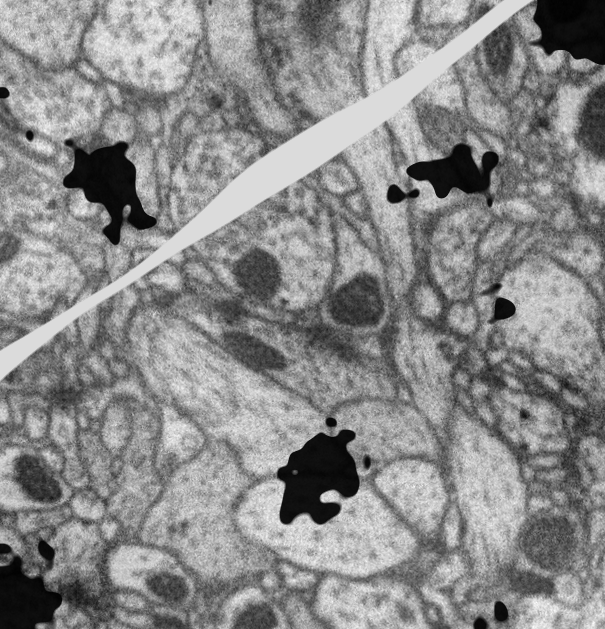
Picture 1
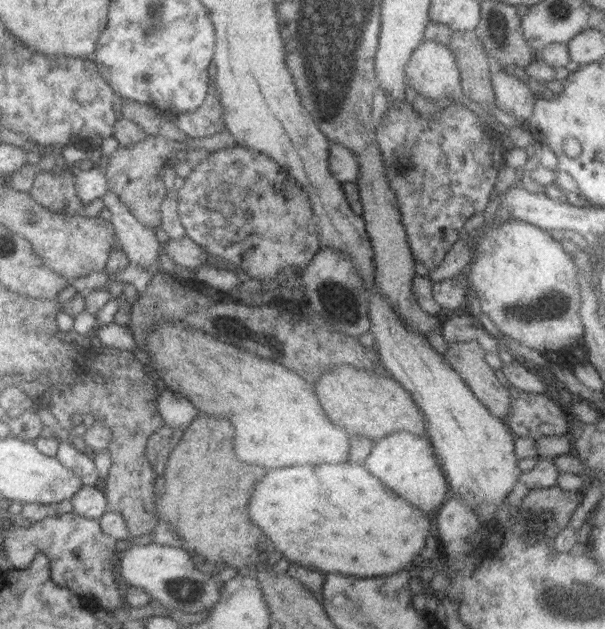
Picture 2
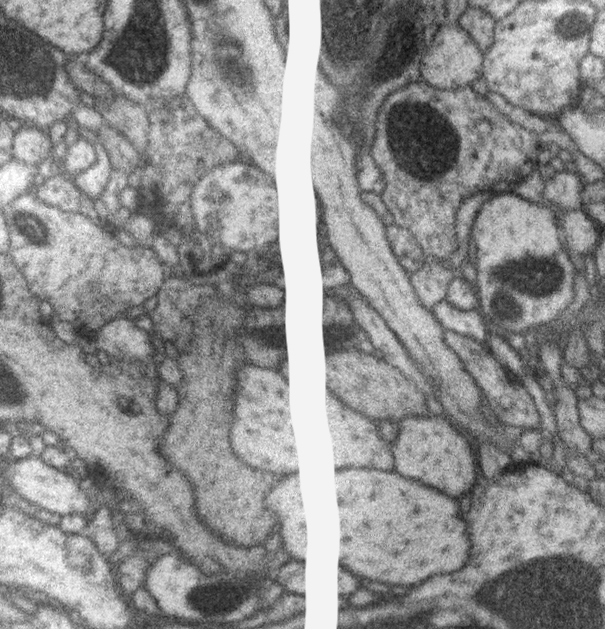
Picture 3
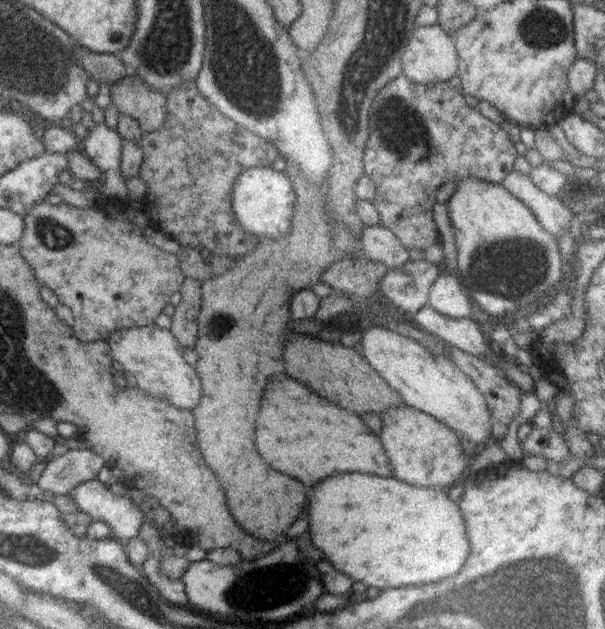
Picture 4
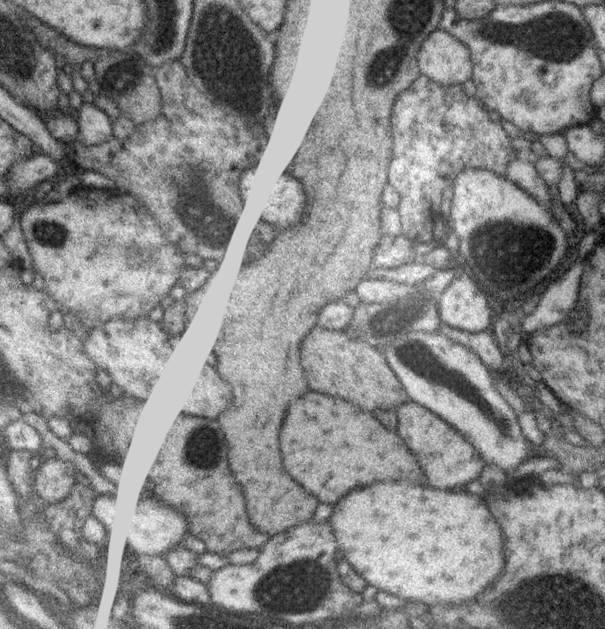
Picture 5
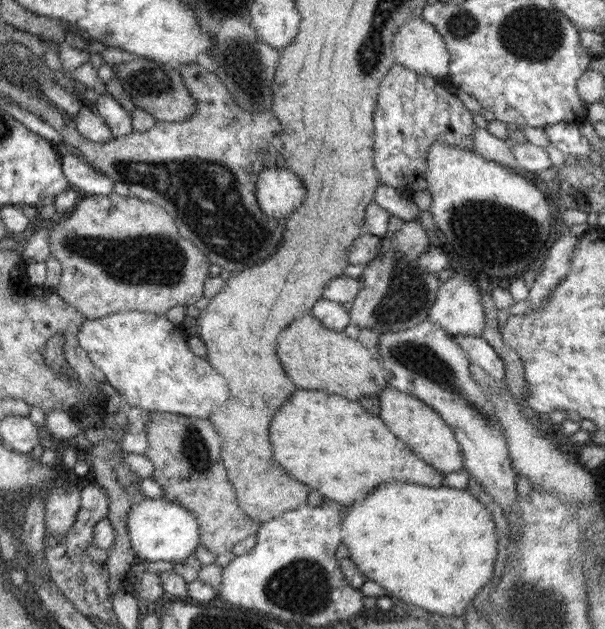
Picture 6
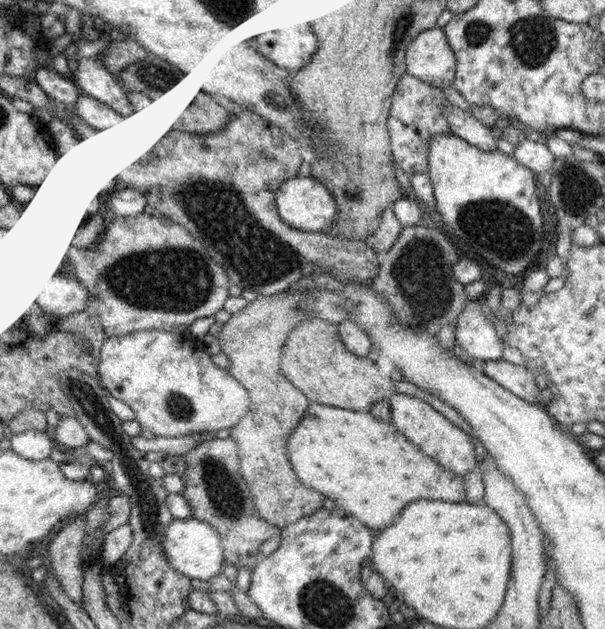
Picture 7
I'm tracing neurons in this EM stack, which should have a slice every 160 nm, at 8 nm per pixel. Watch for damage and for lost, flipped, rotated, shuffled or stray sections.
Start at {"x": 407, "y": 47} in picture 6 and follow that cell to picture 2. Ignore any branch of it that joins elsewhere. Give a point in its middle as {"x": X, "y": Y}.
{"x": 433, "y": 70}

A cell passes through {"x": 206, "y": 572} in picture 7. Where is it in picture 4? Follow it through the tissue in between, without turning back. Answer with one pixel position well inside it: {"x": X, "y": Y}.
{"x": 93, "y": 498}

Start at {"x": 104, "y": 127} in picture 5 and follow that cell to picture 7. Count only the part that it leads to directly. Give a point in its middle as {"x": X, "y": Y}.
{"x": 94, "y": 81}

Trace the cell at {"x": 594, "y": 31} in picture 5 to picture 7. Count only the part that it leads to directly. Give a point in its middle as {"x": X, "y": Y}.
{"x": 572, "y": 5}

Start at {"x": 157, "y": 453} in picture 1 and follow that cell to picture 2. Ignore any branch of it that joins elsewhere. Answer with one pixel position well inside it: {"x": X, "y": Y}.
{"x": 176, "y": 411}

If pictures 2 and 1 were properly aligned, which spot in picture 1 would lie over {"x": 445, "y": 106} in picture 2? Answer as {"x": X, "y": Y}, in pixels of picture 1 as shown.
{"x": 452, "y": 116}

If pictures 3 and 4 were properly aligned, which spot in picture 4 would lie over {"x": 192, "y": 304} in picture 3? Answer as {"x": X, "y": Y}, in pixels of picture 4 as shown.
{"x": 209, "y": 304}

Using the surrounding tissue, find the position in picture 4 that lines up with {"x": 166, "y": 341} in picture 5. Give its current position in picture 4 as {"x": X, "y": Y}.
{"x": 180, "y": 346}

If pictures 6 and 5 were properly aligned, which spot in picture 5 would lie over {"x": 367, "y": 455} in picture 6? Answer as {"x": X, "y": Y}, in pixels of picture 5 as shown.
{"x": 380, "y": 460}

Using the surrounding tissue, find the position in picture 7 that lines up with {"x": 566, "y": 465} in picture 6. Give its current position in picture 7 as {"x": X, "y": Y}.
{"x": 576, "y": 475}

